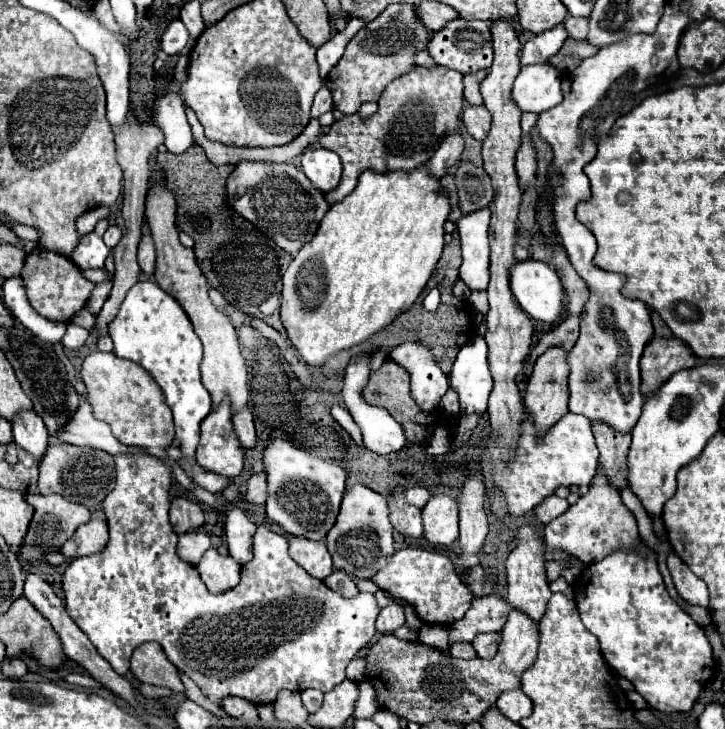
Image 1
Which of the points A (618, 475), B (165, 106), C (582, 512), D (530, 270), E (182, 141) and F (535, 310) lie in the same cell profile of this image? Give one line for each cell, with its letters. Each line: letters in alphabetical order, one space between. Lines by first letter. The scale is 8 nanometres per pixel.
A
B E
C
D F

